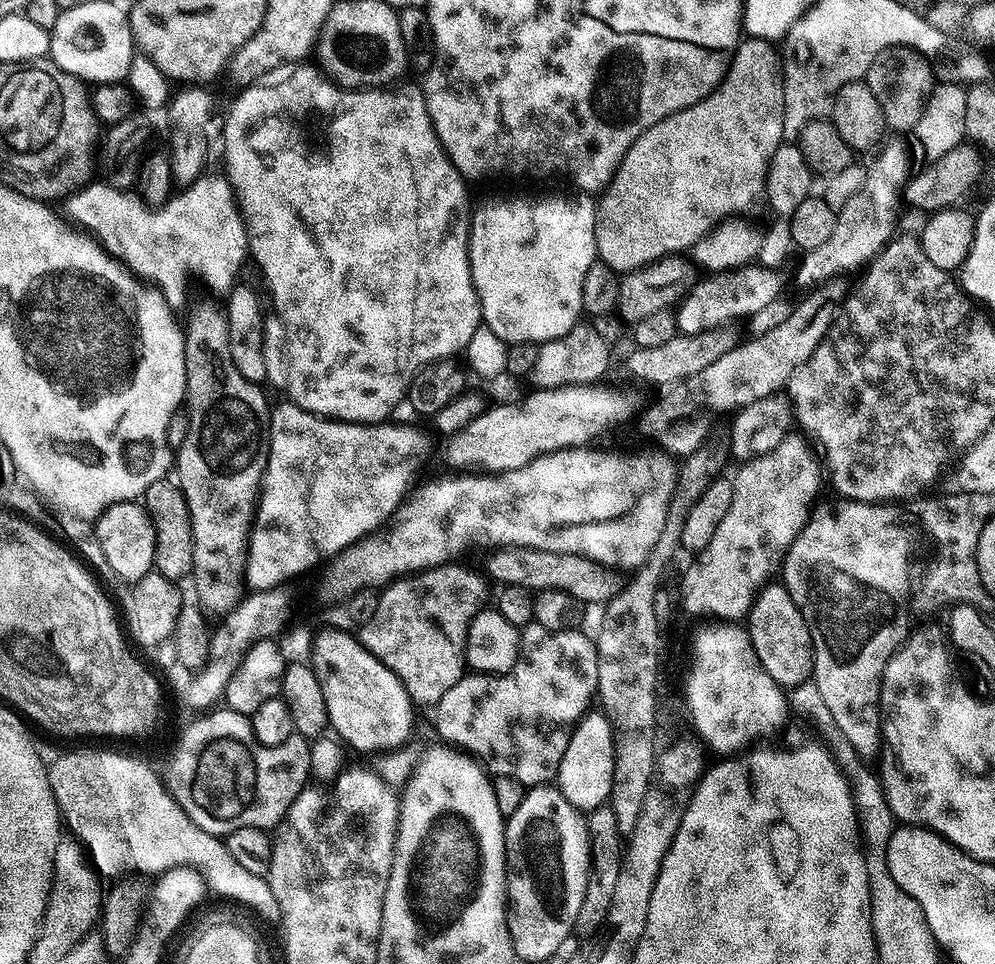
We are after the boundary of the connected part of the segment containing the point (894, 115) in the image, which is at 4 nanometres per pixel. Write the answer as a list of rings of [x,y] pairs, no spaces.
[[[895,47],[878,54],[867,67],[864,81],[866,90],[870,90],[874,102],[878,102],[878,110],[882,110],[888,122],[915,121],[927,106],[931,90],[938,84],[936,65],[908,47]]]

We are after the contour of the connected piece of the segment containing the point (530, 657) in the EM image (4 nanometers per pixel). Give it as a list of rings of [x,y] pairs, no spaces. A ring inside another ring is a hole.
[[[527,620],[521,624],[515,625],[516,641],[514,642],[514,650],[507,663],[500,669],[479,668],[478,665],[469,663],[461,668],[460,673],[450,681],[440,693],[436,695],[436,699],[431,701],[430,708],[436,711],[436,720],[441,729],[445,732],[454,732],[458,736],[463,736],[471,747],[479,752],[480,757],[484,759],[485,764],[496,776],[505,776],[506,778],[514,778],[518,782],[522,782],[525,790],[535,790],[537,788],[549,787],[552,783],[552,771],[554,770],[554,762],[558,762],[558,754],[562,754],[562,750],[566,746],[566,742],[570,742],[570,738],[576,731],[580,729],[581,724],[587,719],[586,712],[591,702],[594,702],[594,695],[597,693],[596,688],[596,657],[594,651],[594,640],[591,635],[589,637],[584,632],[579,632],[579,627],[573,626],[566,628],[562,632],[554,630],[546,630],[542,626],[538,626],[538,622]]]

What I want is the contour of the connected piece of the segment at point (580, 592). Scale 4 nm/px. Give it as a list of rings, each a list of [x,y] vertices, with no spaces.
[[[508,547],[493,551],[487,558],[484,567],[496,583],[517,583],[518,586],[526,586],[531,592],[538,589],[566,590],[580,597],[581,601],[593,600],[598,606],[605,606],[619,593],[624,593],[637,578],[635,571],[608,567],[592,559],[568,553],[514,550]]]

